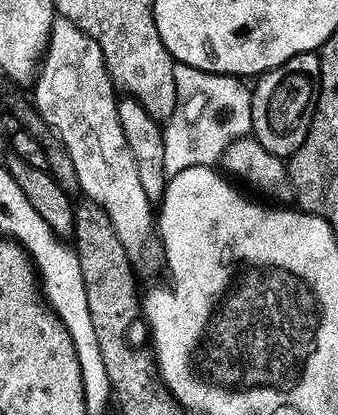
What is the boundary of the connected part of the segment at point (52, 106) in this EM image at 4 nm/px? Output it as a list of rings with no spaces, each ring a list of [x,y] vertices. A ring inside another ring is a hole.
[[[55,17],[50,43],[46,45],[32,89],[34,108],[68,152],[72,168],[76,168],[78,190],[108,212],[108,220],[112,220],[112,228],[116,228],[116,236],[120,236],[130,261],[138,268],[145,262],[161,263],[162,251],[154,239],[156,210],[150,198],[144,196],[132,148],[124,140],[118,115],[119,95],[104,64],[100,44],[67,18]]]

